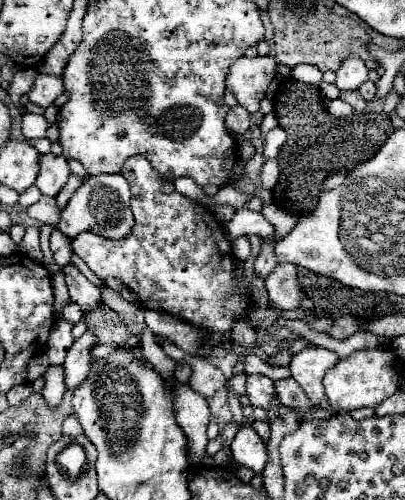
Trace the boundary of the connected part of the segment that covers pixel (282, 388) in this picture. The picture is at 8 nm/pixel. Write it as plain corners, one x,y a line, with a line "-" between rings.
289,377
289,379
277,379
277,381
275,381
275,389
277,389
279,401
281,401
283,405
291,405
291,409
307,411
307,409
313,409
313,407
315,407
315,405
307,399
307,395
305,395
303,389
299,387
299,383
295,383
293,377

